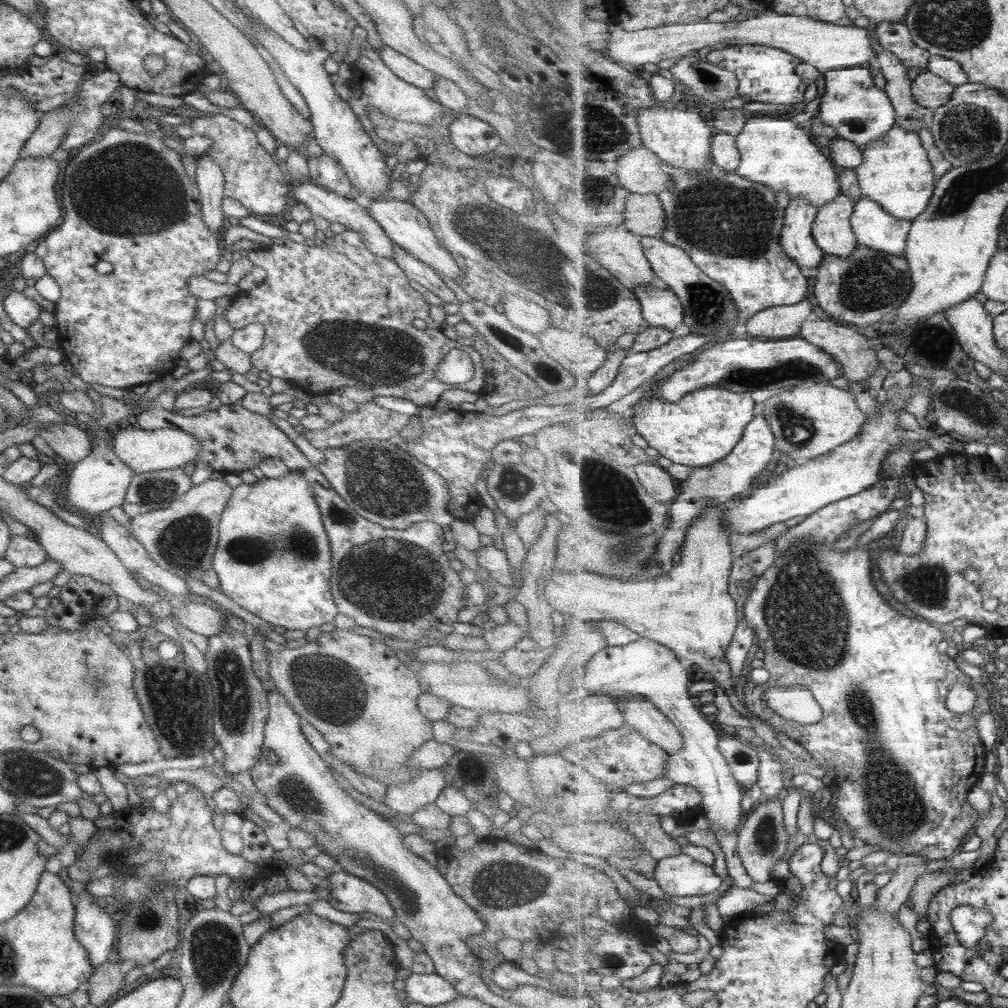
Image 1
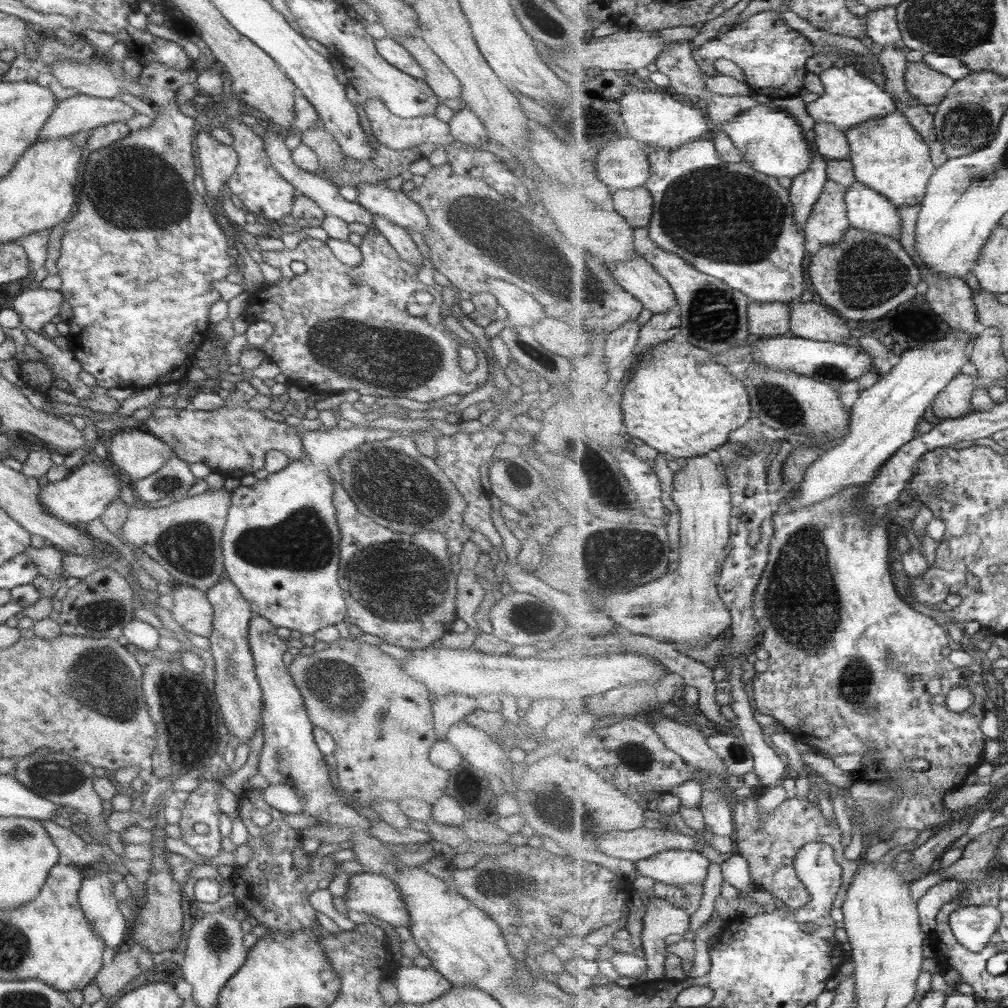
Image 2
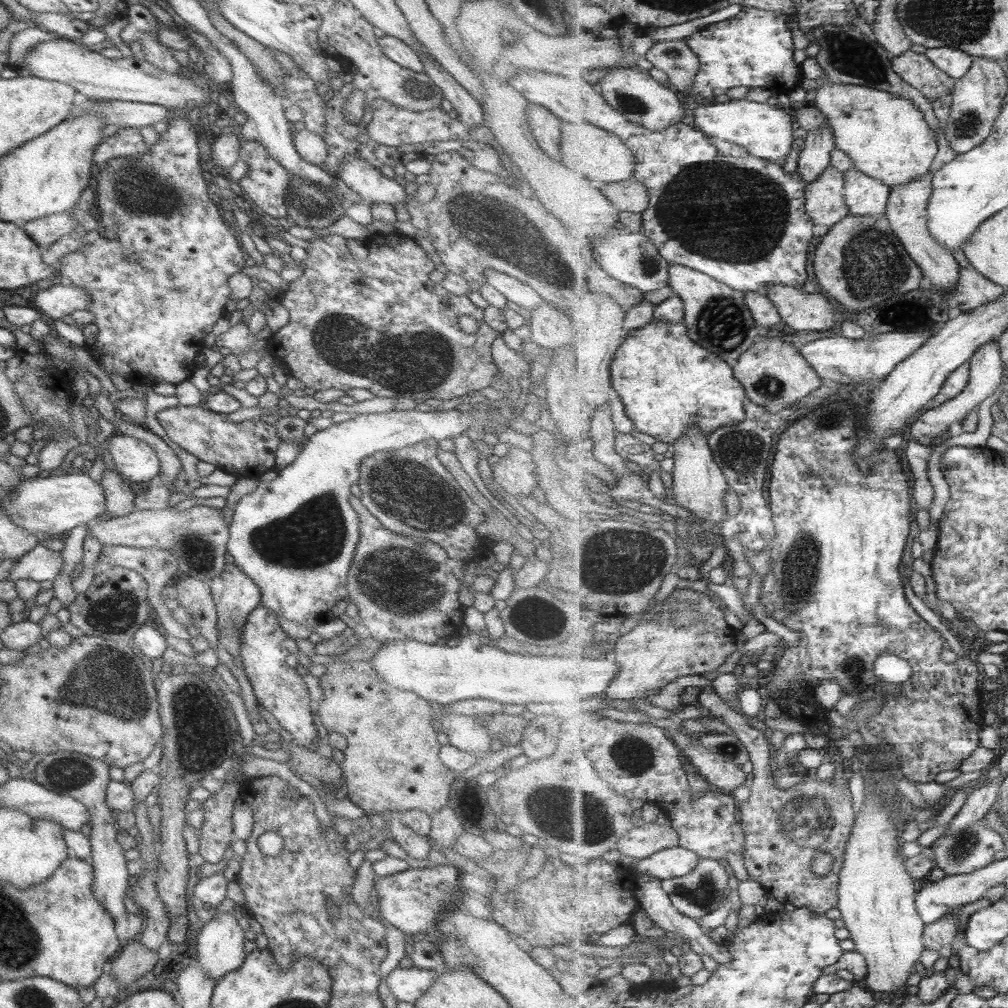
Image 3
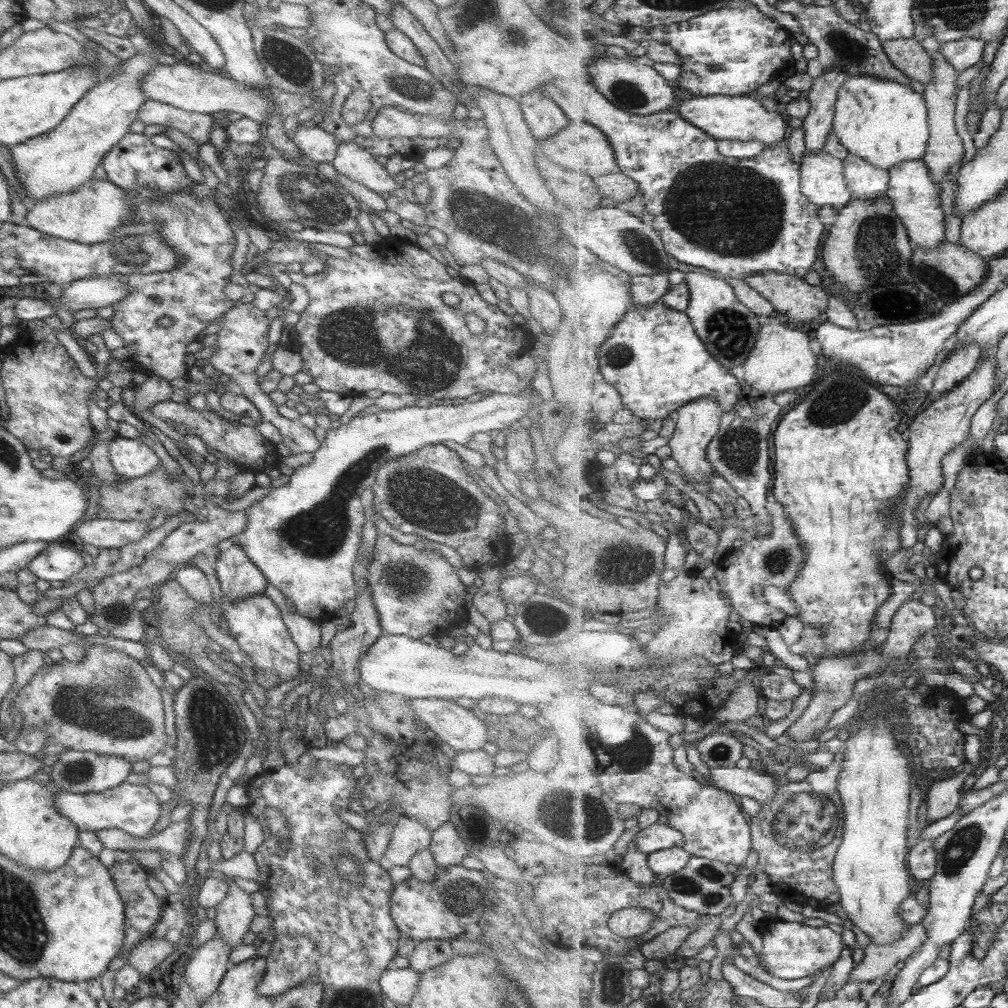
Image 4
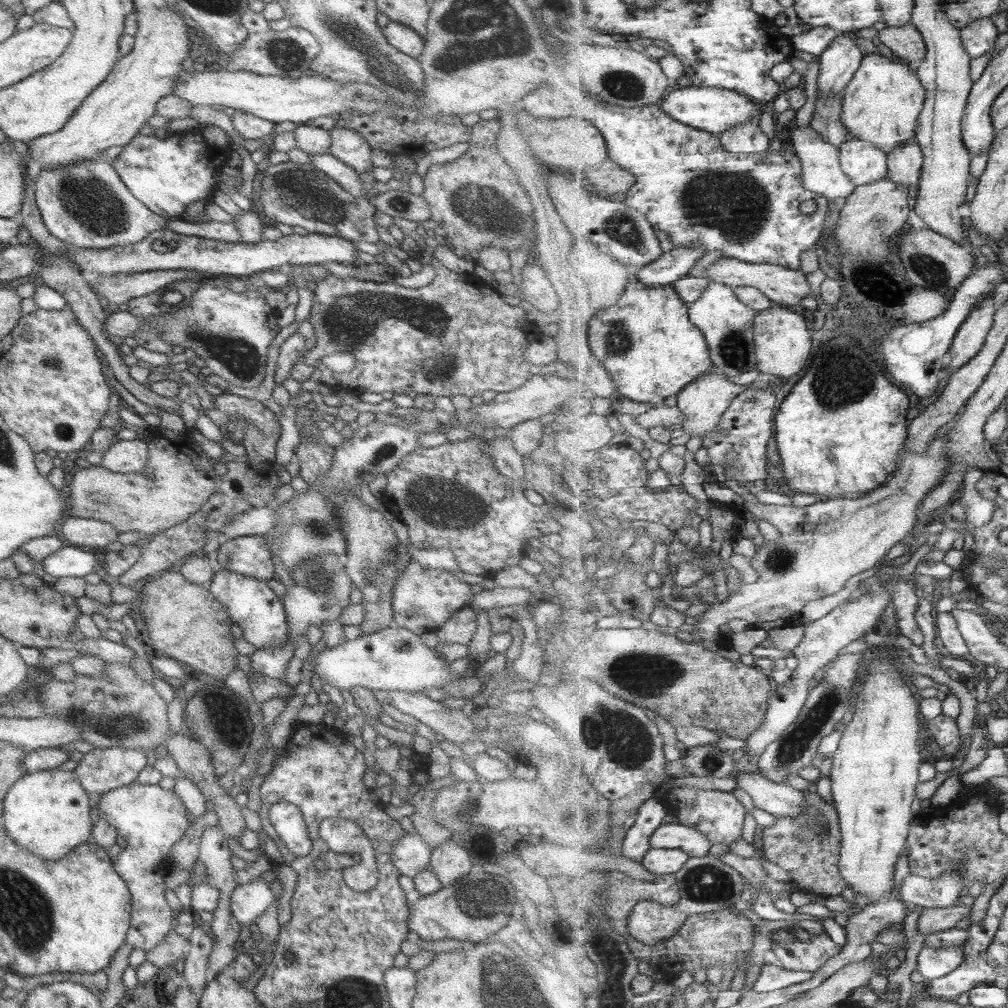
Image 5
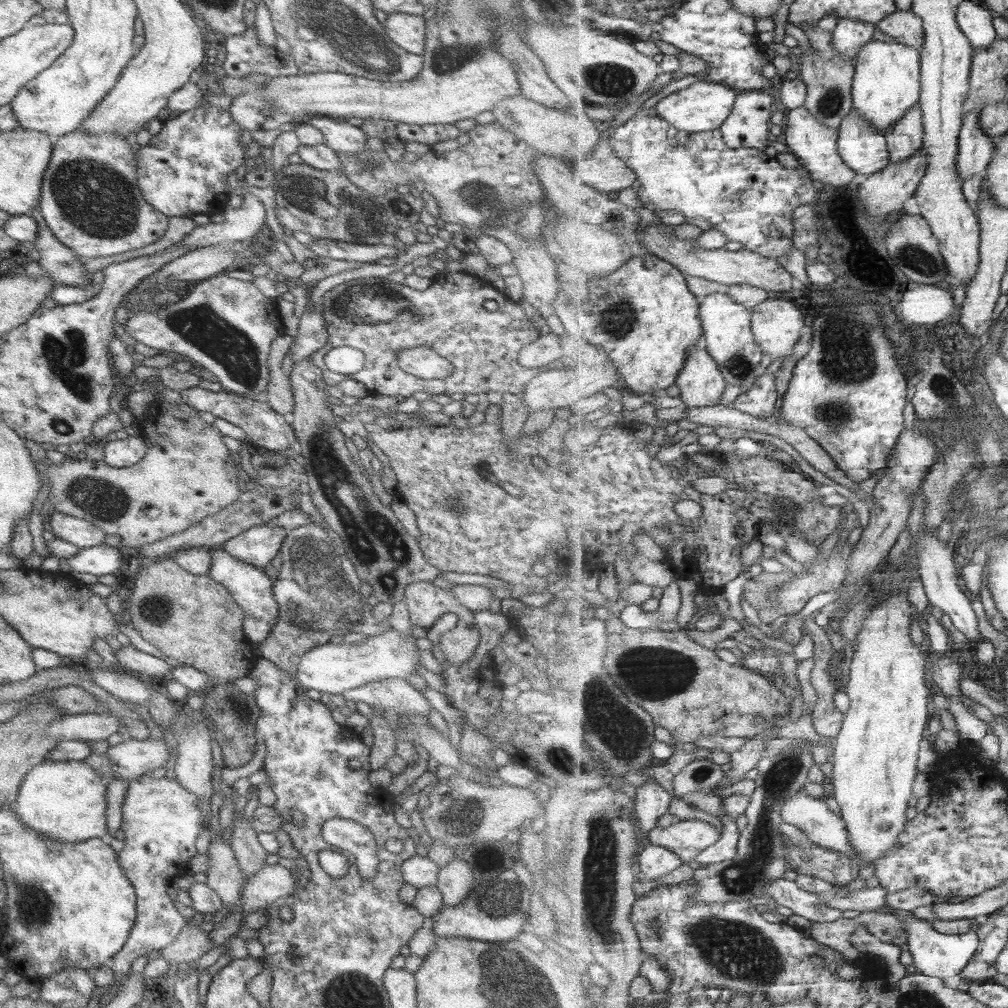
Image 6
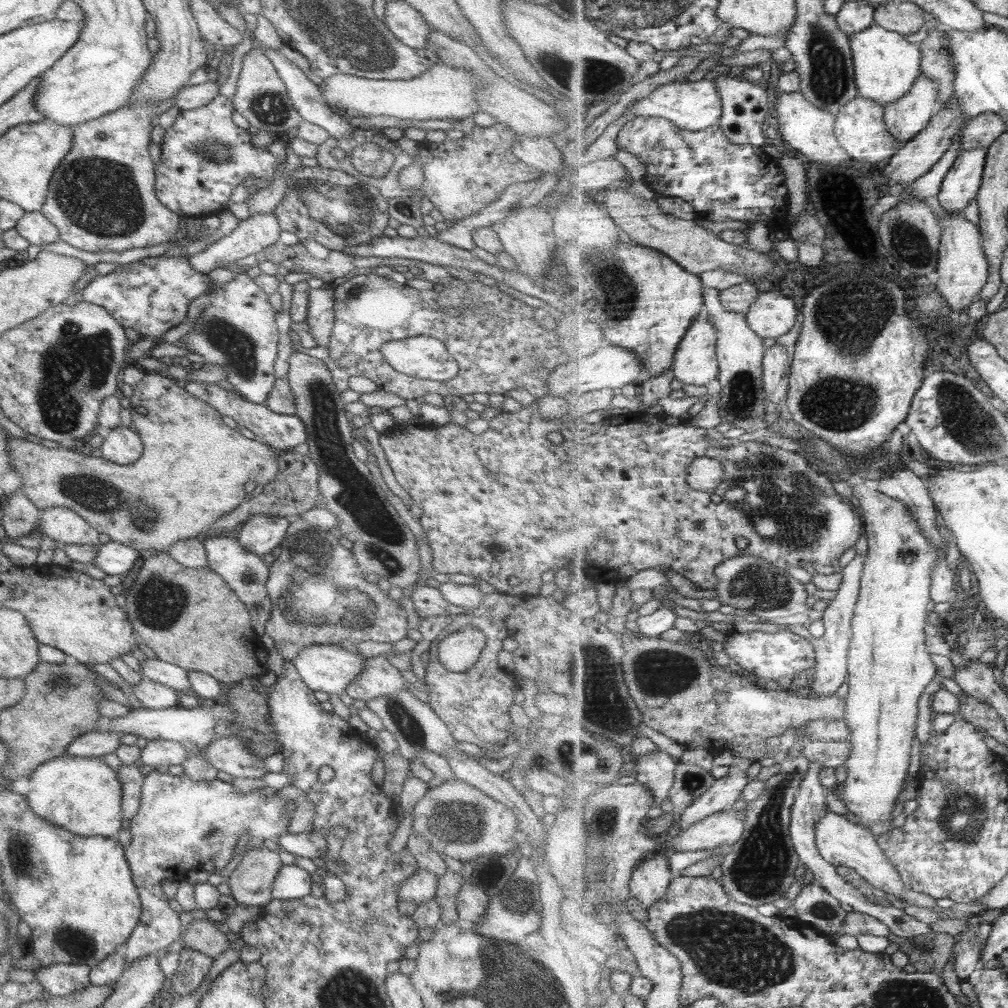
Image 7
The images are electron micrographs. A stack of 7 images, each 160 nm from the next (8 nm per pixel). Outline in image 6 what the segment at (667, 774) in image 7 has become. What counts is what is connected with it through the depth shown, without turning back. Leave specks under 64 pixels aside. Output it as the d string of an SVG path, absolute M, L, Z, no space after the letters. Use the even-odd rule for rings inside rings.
M649 782L636 790L636 825L640 832L637 835L639 843L646 845L649 832L653 831L653 828L657 828L657 820L663 816L663 814L669 812L669 804L671 804L673 796L657 782Z

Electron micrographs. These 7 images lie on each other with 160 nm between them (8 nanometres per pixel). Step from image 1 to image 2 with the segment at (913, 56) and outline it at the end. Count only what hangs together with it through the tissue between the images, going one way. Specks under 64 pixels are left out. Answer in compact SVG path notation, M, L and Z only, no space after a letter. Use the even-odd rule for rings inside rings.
M895 7L870 9L866 14L866 33L880 45L897 43L901 48L909 51L903 42L902 29L898 23L898 11Z

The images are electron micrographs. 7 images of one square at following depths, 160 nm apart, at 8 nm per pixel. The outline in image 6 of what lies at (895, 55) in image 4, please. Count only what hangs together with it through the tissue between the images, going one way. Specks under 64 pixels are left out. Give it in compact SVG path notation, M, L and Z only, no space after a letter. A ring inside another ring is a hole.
M897 9L893 14L889 14L882 21L877 23L878 28L890 37L893 36L897 42L908 44L921 50L926 38L926 31L924 30L924 20L913 10Z

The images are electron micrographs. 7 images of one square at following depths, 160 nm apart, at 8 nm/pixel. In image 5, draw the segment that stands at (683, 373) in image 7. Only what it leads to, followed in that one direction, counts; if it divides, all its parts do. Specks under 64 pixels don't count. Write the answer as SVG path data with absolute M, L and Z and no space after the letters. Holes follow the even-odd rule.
M717 368L716 371L711 372L711 374L705 374L703 378L697 378L693 384L676 394L677 406L686 416L684 422L682 422L679 427L682 428L686 434L689 434L689 436L698 436L698 438L702 439L705 434L717 430L724 414L727 412L727 409L730 408L730 404L734 401L734 398L739 396L739 393L750 388L771 390L769 385L770 378L769 375L760 373L751 384L739 386L739 384L733 384L731 380L727 380L727 377L721 374Z

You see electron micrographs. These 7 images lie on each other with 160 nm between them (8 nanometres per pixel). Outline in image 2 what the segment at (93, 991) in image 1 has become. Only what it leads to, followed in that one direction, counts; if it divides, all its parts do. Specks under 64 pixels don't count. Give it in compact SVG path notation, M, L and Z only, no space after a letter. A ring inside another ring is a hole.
M124 945L110 964L103 965L95 973L92 983L101 991L103 999L107 999L117 994L117 991L141 972L137 960L131 956Z

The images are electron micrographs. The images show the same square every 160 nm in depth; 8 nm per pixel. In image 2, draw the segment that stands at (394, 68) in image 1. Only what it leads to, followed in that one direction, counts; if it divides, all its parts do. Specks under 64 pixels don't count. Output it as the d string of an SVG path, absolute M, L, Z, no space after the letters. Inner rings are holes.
M382 37L374 40L374 47L377 54L387 64L394 66L397 70L403 71L410 77L421 80L424 77L421 67L413 60L413 57L391 37Z

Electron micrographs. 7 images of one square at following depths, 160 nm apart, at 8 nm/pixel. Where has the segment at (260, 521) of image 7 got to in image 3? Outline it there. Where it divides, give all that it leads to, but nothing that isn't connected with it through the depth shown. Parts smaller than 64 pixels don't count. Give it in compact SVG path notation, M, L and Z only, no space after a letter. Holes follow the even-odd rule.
M226 564L221 574L214 576L210 581L210 594L216 610L219 647L224 648L231 655L235 664L240 666L238 658L239 635L243 629L242 626L246 621L247 614L259 606L259 590L255 588L253 581L248 579L233 564Z

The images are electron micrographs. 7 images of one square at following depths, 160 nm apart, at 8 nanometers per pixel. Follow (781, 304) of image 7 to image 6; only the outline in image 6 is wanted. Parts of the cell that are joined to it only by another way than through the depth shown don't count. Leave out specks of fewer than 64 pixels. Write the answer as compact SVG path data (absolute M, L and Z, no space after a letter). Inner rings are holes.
M769 298L753 310L752 332L763 353L772 360L788 357L801 340L801 328L805 328L803 312L795 302L781 298Z

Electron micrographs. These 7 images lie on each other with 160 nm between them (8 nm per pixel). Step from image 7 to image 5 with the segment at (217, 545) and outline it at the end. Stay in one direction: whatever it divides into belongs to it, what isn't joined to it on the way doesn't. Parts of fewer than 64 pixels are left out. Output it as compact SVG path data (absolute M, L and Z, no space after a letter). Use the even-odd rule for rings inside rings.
M220 568L212 575L206 590L215 598L215 601L219 601L223 605L228 618L233 622L235 632L251 646L255 646L257 649L278 647L286 641L289 628L283 605L265 581L243 577Z

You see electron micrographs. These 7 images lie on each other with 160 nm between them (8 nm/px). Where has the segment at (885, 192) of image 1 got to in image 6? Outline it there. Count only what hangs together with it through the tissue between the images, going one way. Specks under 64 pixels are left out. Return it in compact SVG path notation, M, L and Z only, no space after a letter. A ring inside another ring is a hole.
M873 39L860 51L855 60L852 84L854 108L874 127L887 134L893 125L920 102L922 94L920 50L900 42L881 42Z

